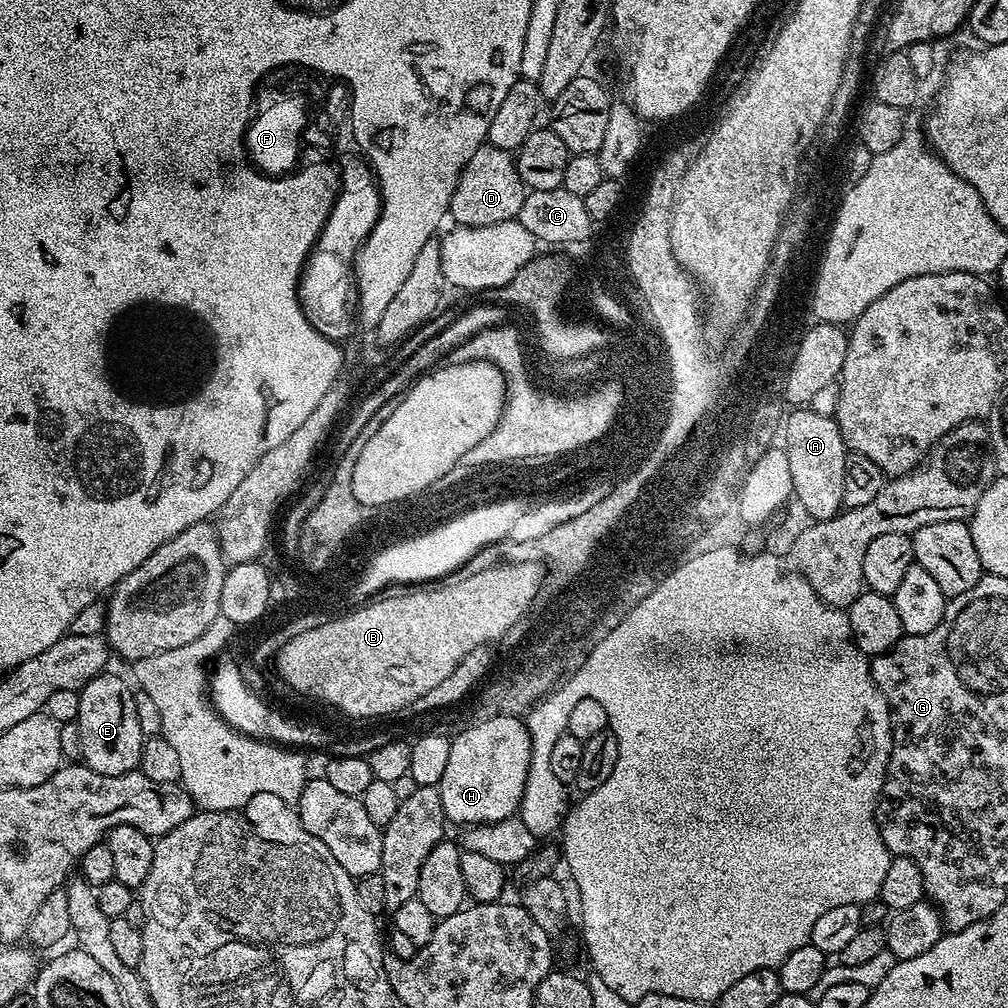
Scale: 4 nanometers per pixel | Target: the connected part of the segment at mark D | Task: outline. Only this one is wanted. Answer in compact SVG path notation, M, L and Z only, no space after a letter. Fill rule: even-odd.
M483 143L474 154L470 154L470 162L462 170L462 174L456 183L456 189L452 195L452 201L448 203L448 210L457 225L473 228L474 226L490 226L494 222L506 222L519 217L522 210L522 202L526 195L526 189L522 178L516 169L516 158L513 153L502 150L490 143Z

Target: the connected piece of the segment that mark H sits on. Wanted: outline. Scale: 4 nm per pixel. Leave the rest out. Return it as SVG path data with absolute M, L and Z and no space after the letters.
M496 720L451 737L450 759L438 785L445 821L459 826L493 824L517 815L530 770L528 736L516 720Z

